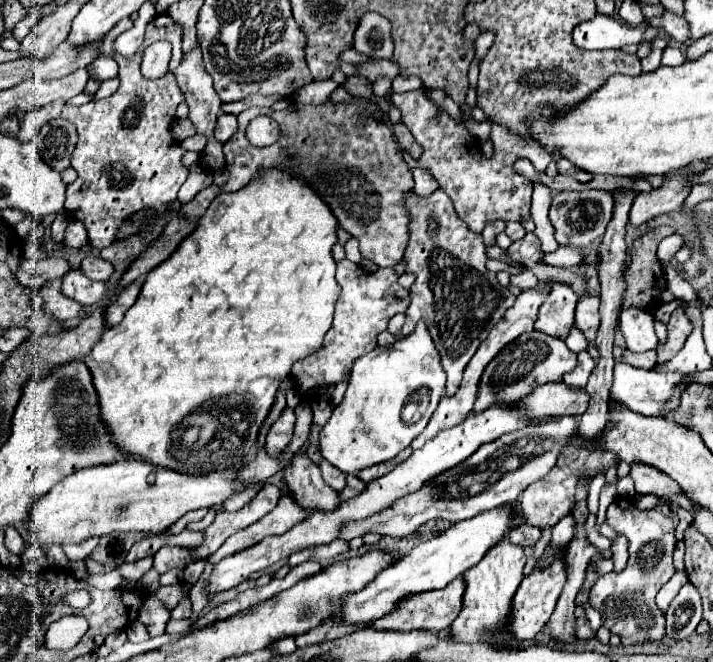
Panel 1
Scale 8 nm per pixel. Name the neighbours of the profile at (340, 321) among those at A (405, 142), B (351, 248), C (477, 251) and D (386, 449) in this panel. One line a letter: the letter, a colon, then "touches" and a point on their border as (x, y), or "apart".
A: apart
B: touches (352, 261)
C: touches (408, 302)
D: touches (360, 356)

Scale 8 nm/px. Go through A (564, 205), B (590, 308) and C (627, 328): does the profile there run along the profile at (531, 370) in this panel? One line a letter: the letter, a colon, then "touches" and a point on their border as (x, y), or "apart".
A: apart
B: apart
C: apart

